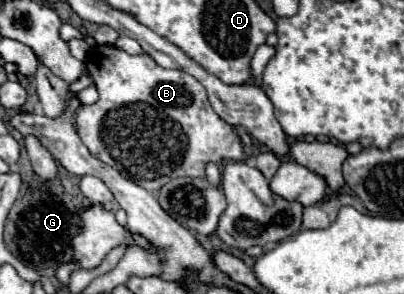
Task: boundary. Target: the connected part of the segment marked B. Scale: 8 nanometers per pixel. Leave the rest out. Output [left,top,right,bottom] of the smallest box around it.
[75,45,245,191]

